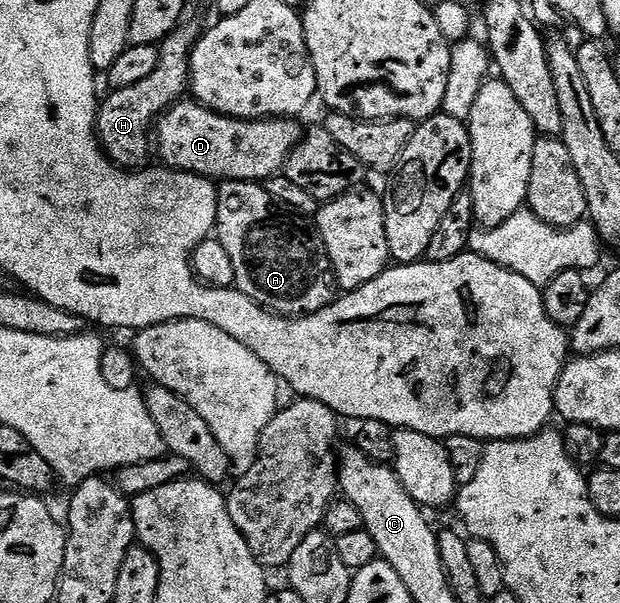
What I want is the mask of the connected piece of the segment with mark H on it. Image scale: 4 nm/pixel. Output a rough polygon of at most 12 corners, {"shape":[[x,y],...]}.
{"shape":[[201,26],[160,42],[158,67],[111,90],[96,140],[118,169],[140,171],[150,130],[189,92]]}

